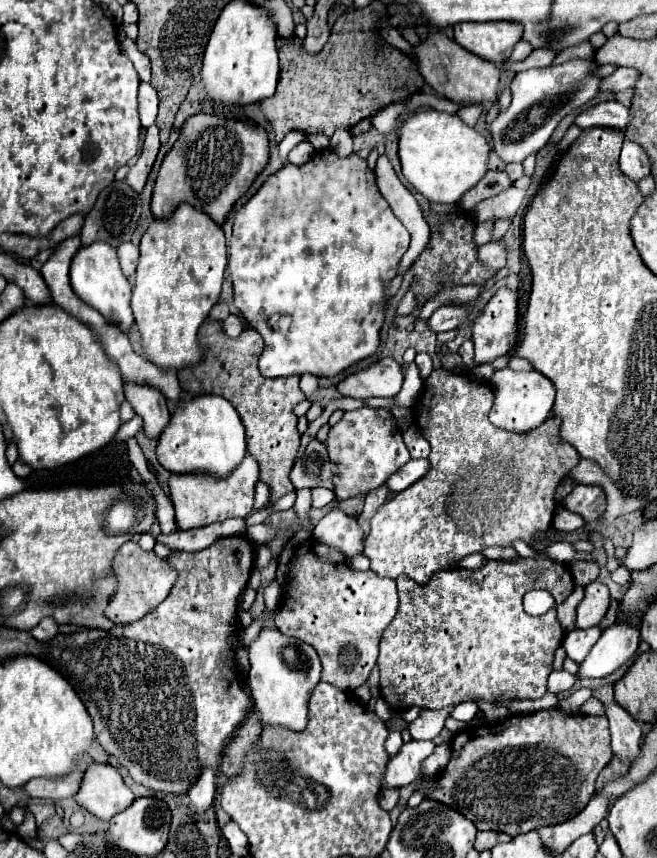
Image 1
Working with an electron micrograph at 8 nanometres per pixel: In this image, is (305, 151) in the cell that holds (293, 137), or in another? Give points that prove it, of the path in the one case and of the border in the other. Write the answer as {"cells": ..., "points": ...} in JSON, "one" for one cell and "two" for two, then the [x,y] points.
{"cells":"two","points":[[289,163],[290,150],[292,150],[294,146],[300,144],[300,142],[306,141]]}

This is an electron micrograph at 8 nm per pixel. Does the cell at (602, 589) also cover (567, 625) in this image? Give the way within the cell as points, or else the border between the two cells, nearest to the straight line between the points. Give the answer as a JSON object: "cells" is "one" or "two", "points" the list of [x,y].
{"cells":"two","points":[[577,629],[576,606],[580,604],[582,598],[584,597],[584,588]]}

